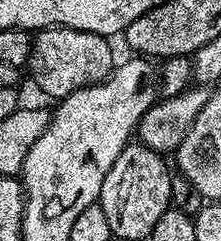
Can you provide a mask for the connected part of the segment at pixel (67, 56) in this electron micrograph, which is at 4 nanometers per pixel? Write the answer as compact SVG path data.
M53 27L50 29L41 29L35 34L32 40L32 54L28 59L26 66L27 72L32 72L32 81L48 97L63 99L74 91L87 89L89 85L99 85L107 81L112 75L114 60L112 61L112 49L109 38L99 37L97 33L87 33L77 29L61 29Z

